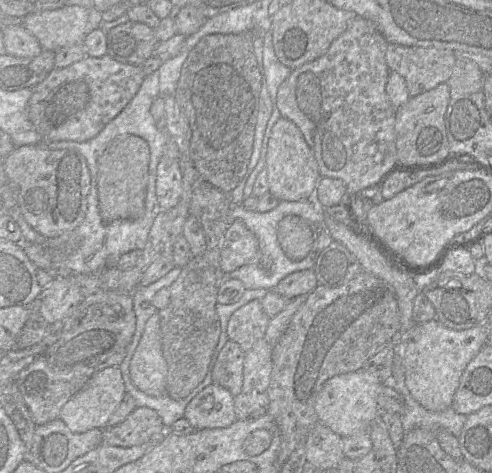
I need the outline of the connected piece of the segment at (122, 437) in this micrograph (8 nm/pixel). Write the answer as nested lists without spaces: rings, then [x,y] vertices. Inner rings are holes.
[[[137,407],[120,424],[104,428],[102,443],[109,446],[133,447],[152,439],[163,439],[167,429],[159,414],[148,407]]]

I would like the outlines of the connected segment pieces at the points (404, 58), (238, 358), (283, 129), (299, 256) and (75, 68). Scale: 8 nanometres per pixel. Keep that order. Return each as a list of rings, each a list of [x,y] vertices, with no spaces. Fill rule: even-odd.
[[[388,43],[385,59],[389,70],[399,73],[405,79],[410,97],[431,90],[441,83],[447,83],[457,60],[452,50],[394,43]]]
[[[228,340],[222,348],[212,371],[212,383],[218,384],[236,396],[242,392],[245,351]]]
[[[280,117],[274,124],[268,139],[266,156],[269,193],[279,201],[299,201],[314,199],[319,175],[314,153],[305,141],[299,127],[291,120]]]
[[[294,214],[285,216],[278,224],[278,242],[292,261],[301,261],[312,248],[313,230],[309,221]]]
[[[107,54],[101,57],[86,56],[67,67],[54,68],[43,81],[33,87],[28,103],[29,118],[45,140],[88,141],[125,108],[138,92],[144,77],[141,66],[118,62]]]

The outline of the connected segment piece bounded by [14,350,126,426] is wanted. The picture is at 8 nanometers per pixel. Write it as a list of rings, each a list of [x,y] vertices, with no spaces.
[[[120,350],[105,360],[100,360],[95,365],[76,365],[70,370],[55,370],[49,365],[46,357],[41,355],[21,370],[14,381],[24,398],[34,423],[40,426],[58,419],[63,406],[96,372],[108,367],[119,366],[125,356],[125,350]]]

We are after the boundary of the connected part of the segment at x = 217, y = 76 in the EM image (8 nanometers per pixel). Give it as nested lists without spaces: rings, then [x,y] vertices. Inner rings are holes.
[[[242,32],[202,37],[189,52],[173,94],[189,122],[195,169],[202,181],[225,193],[241,182],[253,150],[261,75],[252,36]]]

